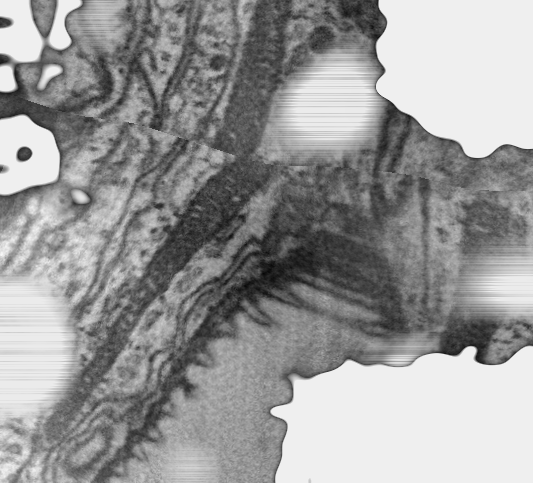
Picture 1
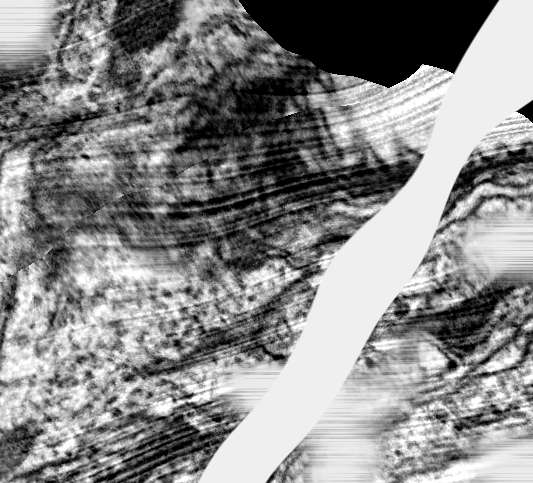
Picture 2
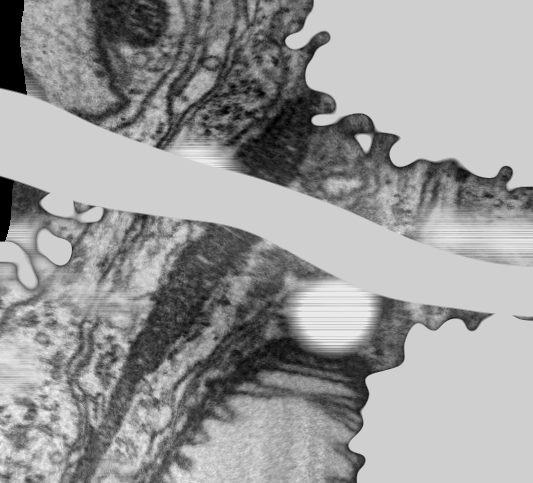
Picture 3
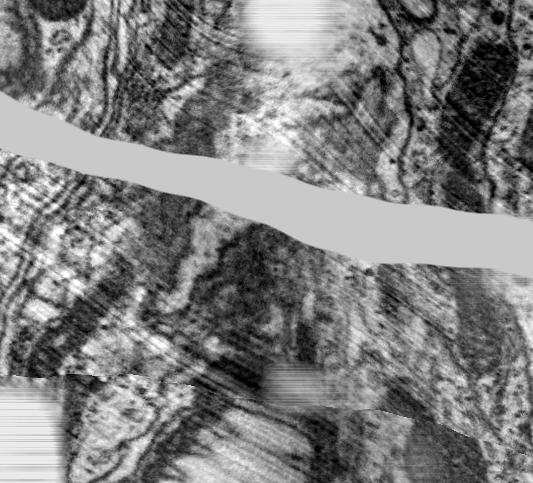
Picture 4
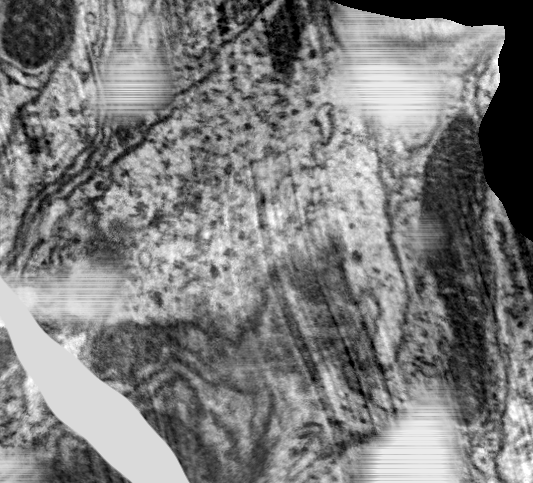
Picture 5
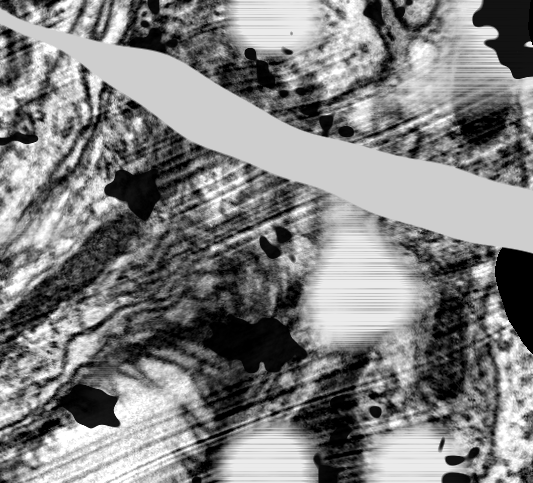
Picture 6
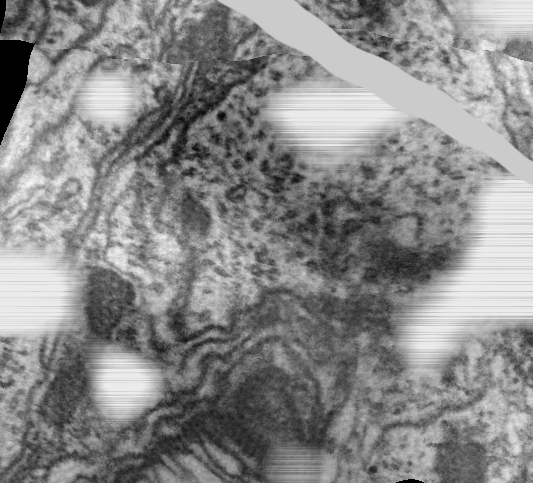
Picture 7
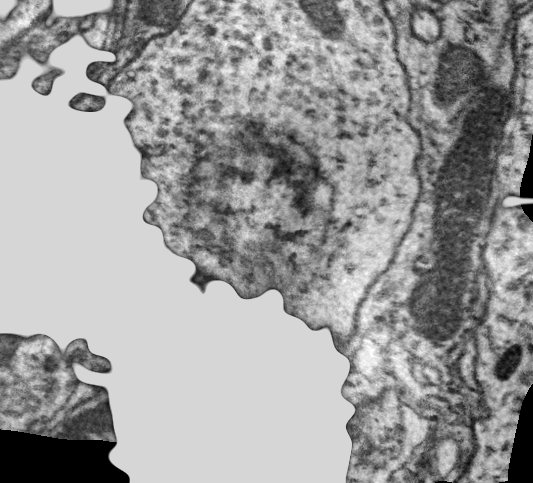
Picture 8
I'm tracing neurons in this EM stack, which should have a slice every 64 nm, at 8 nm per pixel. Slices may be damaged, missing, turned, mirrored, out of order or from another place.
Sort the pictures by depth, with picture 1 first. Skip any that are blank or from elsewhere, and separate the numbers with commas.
1, 3, 6, 4, 2, 5, 7, 8

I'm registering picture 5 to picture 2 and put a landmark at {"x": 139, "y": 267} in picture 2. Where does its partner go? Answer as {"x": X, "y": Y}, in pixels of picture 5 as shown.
{"x": 277, "y": 222}

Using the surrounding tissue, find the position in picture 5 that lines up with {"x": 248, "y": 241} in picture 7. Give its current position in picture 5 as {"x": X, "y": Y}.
{"x": 150, "y": 281}

